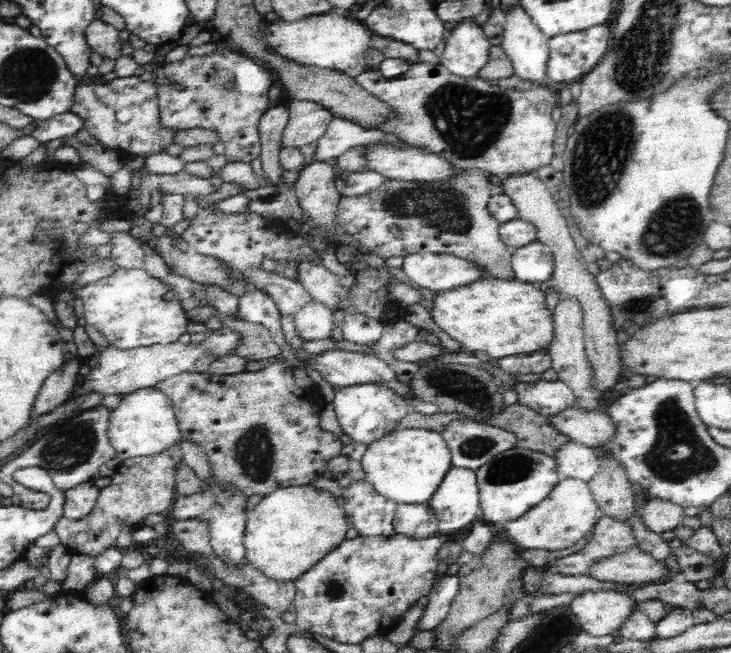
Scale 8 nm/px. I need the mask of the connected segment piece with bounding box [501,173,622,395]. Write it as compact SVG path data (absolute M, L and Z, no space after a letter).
M527 173L510 176L503 179L501 185L502 193L506 193L518 211L518 219L529 222L536 226L537 240L545 244L553 254L554 270L552 281L559 289L560 294L576 297L582 305L584 352L591 366L591 373L594 378L594 389L600 395L609 394L614 386L622 380L619 362L616 359L616 326L610 313L610 305L604 299L596 276L588 271L587 261L578 250L571 232L567 225L565 213L555 203L551 193L544 182L535 173Z

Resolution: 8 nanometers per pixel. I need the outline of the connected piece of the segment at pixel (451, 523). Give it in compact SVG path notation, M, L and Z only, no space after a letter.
M468 468L448 469L428 503L438 518L439 535L456 534L466 528L480 512L477 472Z

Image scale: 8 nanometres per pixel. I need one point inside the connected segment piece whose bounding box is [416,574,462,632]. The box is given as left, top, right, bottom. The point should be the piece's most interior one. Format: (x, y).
(441, 596)

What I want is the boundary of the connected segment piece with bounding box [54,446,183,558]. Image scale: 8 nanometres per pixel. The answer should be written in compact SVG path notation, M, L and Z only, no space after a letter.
M172 446L153 456L132 456L121 460L116 473L111 476L111 484L101 488L93 509L81 520L61 517L55 525L60 543L64 543L73 553L98 556L104 549L117 547L117 537L122 525L138 527L150 514L169 517L173 492L175 491L175 471L182 464L183 453L180 446Z

